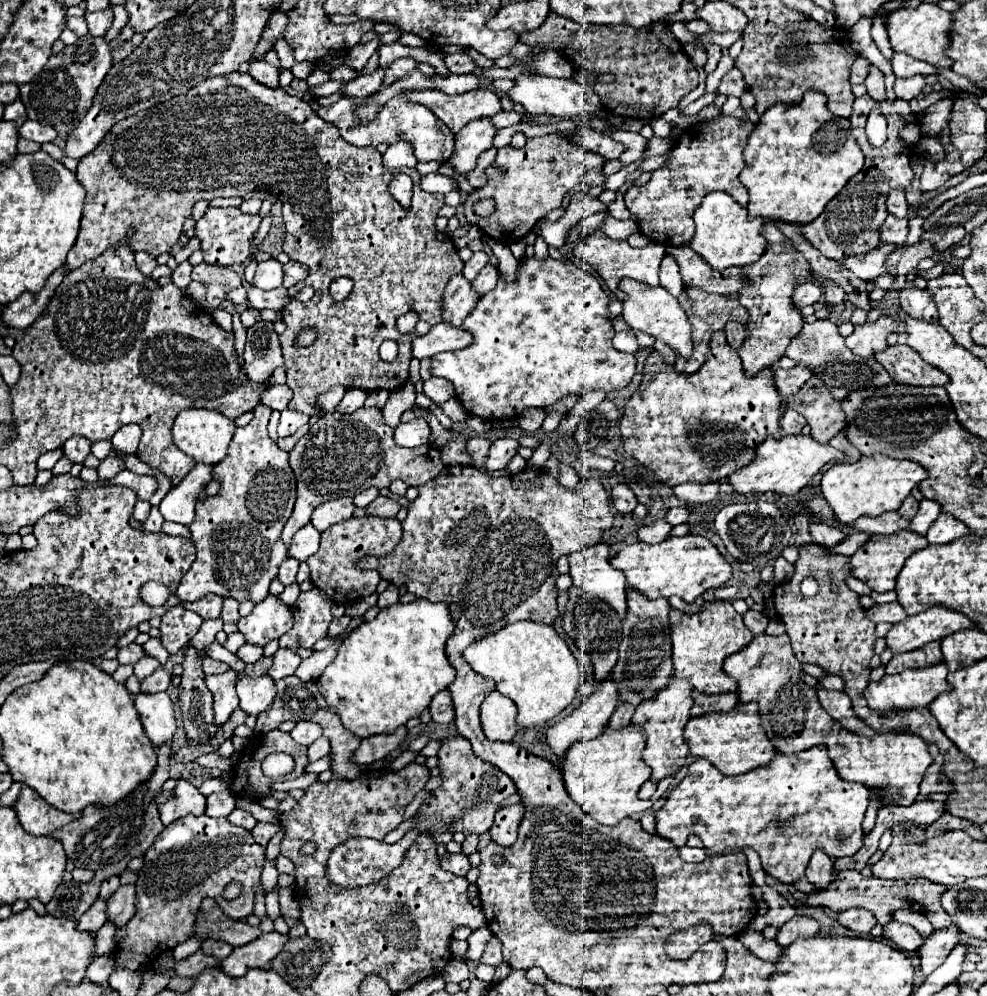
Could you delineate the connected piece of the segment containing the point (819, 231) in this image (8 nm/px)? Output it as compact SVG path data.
M870 95L858 97L854 101L854 111L850 115L852 135L866 157L864 169L856 177L852 177L852 181L848 181L848 185L828 203L828 209L824 209L824 213L816 221L802 225L802 237L806 241L810 241L820 253L824 253L828 259L834 259L834 261L842 261L844 257L858 255L858 253L868 253L874 247L878 247L880 245L878 227L888 217L888 211L886 211L888 191L892 187L908 187L912 183L912 167L910 167L912 149L898 135L908 125L918 127L916 117L910 111L908 101L898 99L894 103L890 103L890 101L880 103L880 111L886 115L886 121L888 121L888 139L882 147L872 147L866 139L864 125L866 125L870 109L874 105L876 105L876 101L870 99Z

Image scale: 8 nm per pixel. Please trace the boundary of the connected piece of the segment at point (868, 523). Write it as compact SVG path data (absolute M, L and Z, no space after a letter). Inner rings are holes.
M886 513L886 515L880 515L880 517L860 517L852 527L858 529L858 531L864 531L864 533L870 533L870 535L874 535L874 533L892 535L896 531L908 529L910 521L900 517L898 513Z

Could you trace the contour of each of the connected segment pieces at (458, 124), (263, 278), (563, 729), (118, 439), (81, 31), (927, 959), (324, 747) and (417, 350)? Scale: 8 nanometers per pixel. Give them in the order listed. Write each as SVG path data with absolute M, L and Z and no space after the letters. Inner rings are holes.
M478 89L474 93L464 95L444 95L436 91L422 91L422 93L404 93L406 99L416 101L432 109L432 113L446 123L452 133L458 133L468 121L480 117L492 117L500 111L500 99L494 91Z
M268 259L264 263L258 263L256 275L254 275L254 287L260 289L276 289L282 285L282 265L276 259Z
M606 679L602 683L596 683L594 685L594 693L568 717L564 717L562 721L558 721L556 725L552 725L548 731L546 731L546 741L548 741L548 747L552 749L552 753L558 757L558 763L554 763L556 767L562 765L564 761L564 755L566 751L576 743L576 741L592 741L596 739L608 725L614 709L618 705L618 693L616 693L616 685L612 679Z
M122 427L112 437L114 449L118 449L122 453L134 453L138 449L138 441L140 441L140 429L138 427Z
M68 17L68 19L66 19L66 25L68 25L72 31L76 31L78 37L84 37L84 35L88 33L88 27L86 27L84 17Z
M950 925L946 929L934 931L924 941L924 945L918 951L920 969L924 975L932 973L934 969L938 969L944 963L944 959L950 955L950 951L958 945L958 933L960 933L960 929L956 929L956 925Z
M322 735L318 741L314 741L310 747L308 747L308 761L318 761L320 757L326 757L330 753L330 745L328 745L328 739Z
M438 323L426 335L416 337L412 341L412 355L416 359L424 359L444 351L458 351L458 349L464 349L470 341L472 341L472 335L468 331L452 327L448 323Z

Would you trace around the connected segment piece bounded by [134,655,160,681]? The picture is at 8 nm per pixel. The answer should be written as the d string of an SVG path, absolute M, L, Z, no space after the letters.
M142 657L136 665L134 665L134 675L138 677L138 681L144 681L160 663L154 659L154 657Z

